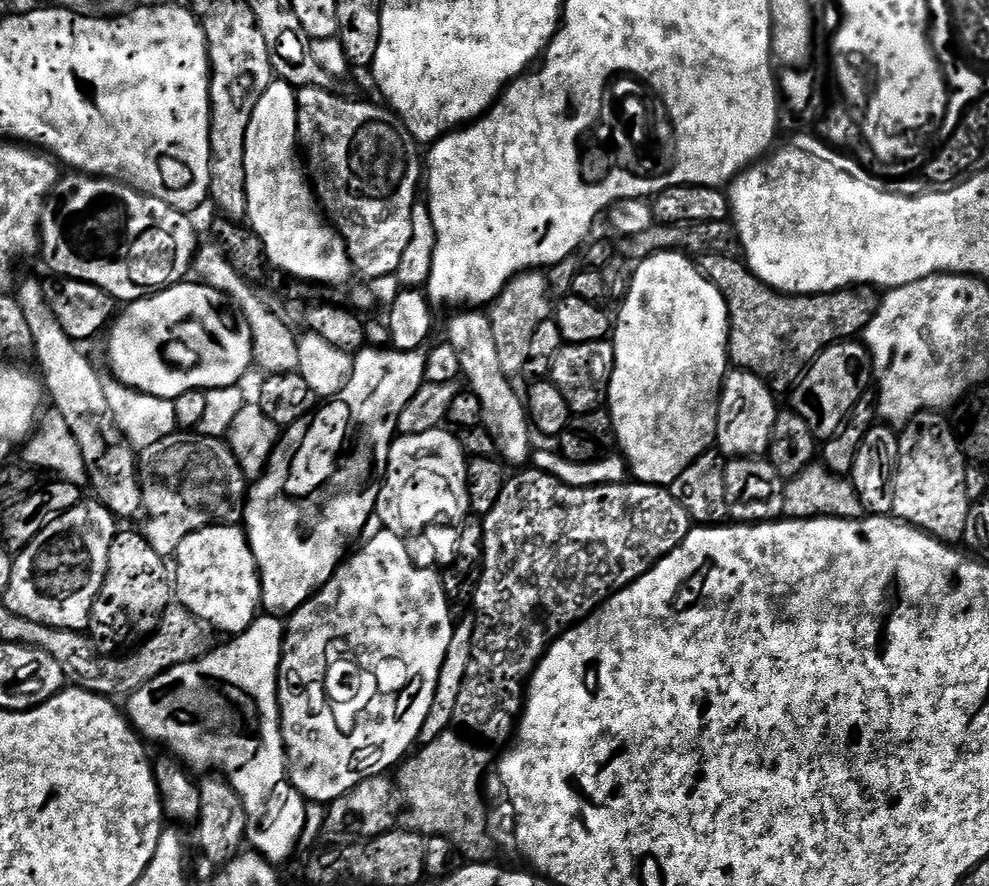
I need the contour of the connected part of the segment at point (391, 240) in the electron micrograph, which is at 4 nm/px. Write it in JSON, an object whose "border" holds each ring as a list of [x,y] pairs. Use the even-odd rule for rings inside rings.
{"border":[[[301,88],[296,94],[296,135],[310,173],[310,183],[325,217],[344,239],[353,269],[372,280],[391,277],[398,270],[398,262],[410,242],[410,214],[418,203],[416,187],[422,184],[422,152],[414,137],[405,132],[395,112],[384,106],[347,100],[334,93],[327,88]]]}

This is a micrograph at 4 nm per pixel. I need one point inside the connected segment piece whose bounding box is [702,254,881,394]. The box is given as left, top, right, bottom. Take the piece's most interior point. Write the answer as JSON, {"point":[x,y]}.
{"point":[775,335]}

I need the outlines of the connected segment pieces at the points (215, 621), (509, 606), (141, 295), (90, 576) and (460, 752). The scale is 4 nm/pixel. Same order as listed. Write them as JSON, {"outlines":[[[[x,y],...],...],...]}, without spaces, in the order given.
{"outlines":[[[[211,524],[209,528],[198,530],[182,538],[174,557],[174,596],[179,604],[196,616],[209,629],[239,634],[253,624],[261,611],[260,571],[254,558],[254,550],[248,541],[248,533],[235,524]]],[[[535,466],[525,467],[517,472],[520,472],[517,476],[509,475],[505,479],[502,494],[499,496],[498,502],[494,502],[494,510],[490,510],[490,514],[483,517],[482,520],[484,525],[484,558],[475,583],[474,619],[476,625],[474,626],[474,638],[470,650],[470,666],[466,666],[466,678],[462,682],[462,690],[458,690],[458,706],[454,706],[454,718],[452,719],[453,725],[465,737],[475,738],[488,746],[504,743],[507,745],[509,743],[510,737],[517,727],[520,713],[524,710],[528,678],[532,675],[536,665],[540,663],[540,659],[544,657],[548,647],[561,634],[579,624],[581,620],[586,619],[597,608],[601,608],[612,597],[612,593],[616,589],[630,586],[635,580],[642,578],[642,574],[650,571],[663,556],[673,552],[694,527],[692,517],[672,497],[671,491],[658,484],[625,482],[623,484],[594,484],[591,488],[579,488],[573,484],[562,482],[557,476],[551,476],[548,472],[541,472]]],[[[64,174],[40,219],[42,257],[53,277],[90,282],[117,302],[145,300],[189,275],[198,247],[192,219],[189,213],[147,196],[131,183],[106,176]]],[[[92,498],[87,500],[54,518],[23,550],[15,553],[10,586],[2,602],[22,618],[75,632],[89,627],[92,607],[104,584],[118,520],[106,505]]],[[[456,730],[438,734],[434,742],[423,745],[419,750],[420,753],[409,755],[399,765],[397,776],[394,776],[394,788],[402,805],[403,827],[425,838],[445,836],[454,842],[465,861],[491,861],[496,848],[488,829],[488,808],[480,797],[480,783],[492,760],[488,753],[491,751]]]]}

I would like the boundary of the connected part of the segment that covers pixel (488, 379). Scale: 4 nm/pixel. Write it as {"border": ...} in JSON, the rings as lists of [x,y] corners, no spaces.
{"border":[[[460,310],[457,312],[460,313],[448,324],[448,336],[446,336],[446,340],[447,343],[454,346],[454,350],[458,353],[458,362],[460,363],[463,379],[465,381],[468,379],[467,387],[478,398],[478,402],[482,402],[482,427],[490,434],[490,438],[494,438],[494,446],[496,447],[499,459],[505,465],[527,465],[534,452],[534,447],[532,448],[532,436],[534,437],[534,432],[530,427],[528,409],[525,401],[522,399],[521,393],[519,396],[512,389],[513,381],[501,370],[500,363],[498,362],[498,346],[494,346],[492,323],[488,320],[487,315],[480,310]]]}

